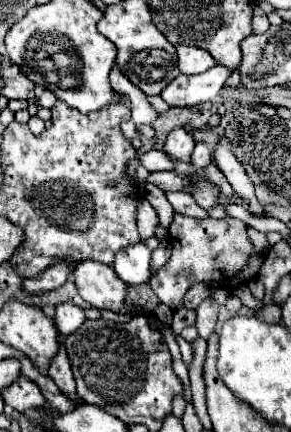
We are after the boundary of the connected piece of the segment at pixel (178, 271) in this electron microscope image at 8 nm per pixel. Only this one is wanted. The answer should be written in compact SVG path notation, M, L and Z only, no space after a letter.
M175 213L175 219L169 227L169 237L173 247L171 259L151 277L149 285L161 299L161 303L169 305L171 309L183 307L183 297L195 283L235 287L257 279L259 269L265 263L263 255L255 251L245 223L239 219L193 219Z

